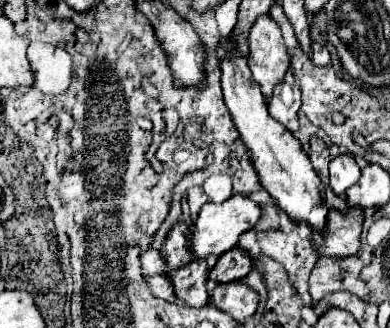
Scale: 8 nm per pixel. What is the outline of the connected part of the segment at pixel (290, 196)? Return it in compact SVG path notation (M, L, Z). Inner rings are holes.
M222 40L220 46L226 50L226 58L220 64L224 104L230 110L230 116L240 132L242 142L250 150L262 188L276 200L280 210L288 214L292 220L308 222L310 228L322 230L328 208L322 202L322 182L318 174L314 172L308 156L302 152L298 138L288 128L282 128L282 124L278 124L278 120L274 120L268 114L266 98L262 96L260 86L252 80L246 58L238 56L238 52L232 50L228 40Z

